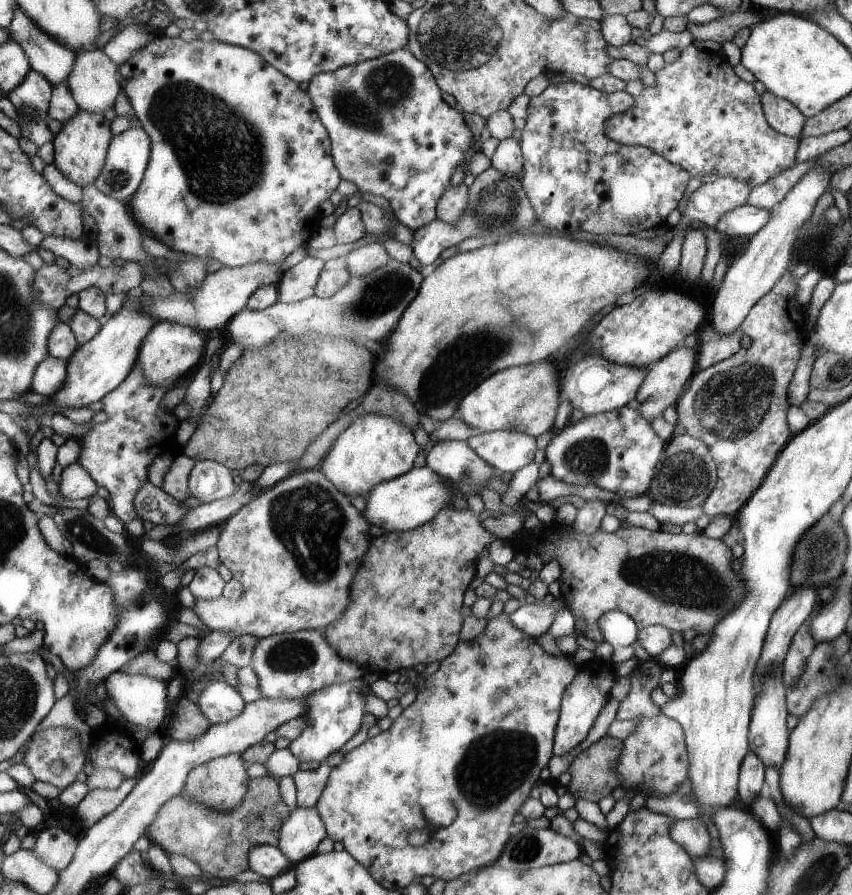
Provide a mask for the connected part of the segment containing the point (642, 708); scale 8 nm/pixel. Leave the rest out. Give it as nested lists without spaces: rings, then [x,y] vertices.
[[[654,659],[641,661],[639,666],[629,674],[631,690],[625,700],[619,704],[616,719],[632,720],[637,716],[653,717],[661,712],[661,708],[652,702],[652,690],[659,686],[660,674],[664,671]]]

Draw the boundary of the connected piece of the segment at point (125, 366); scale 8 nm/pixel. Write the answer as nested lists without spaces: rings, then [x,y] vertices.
[[[129,292],[123,307],[104,325],[102,332],[93,341],[82,345],[69,363],[67,384],[50,400],[60,408],[90,407],[92,402],[104,401],[113,390],[122,384],[133,370],[140,353],[142,341],[148,336],[155,318],[141,309],[140,292]]]

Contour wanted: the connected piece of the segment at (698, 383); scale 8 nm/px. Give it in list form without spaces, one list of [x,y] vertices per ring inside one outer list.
[[[792,265],[789,266],[784,276],[780,278],[780,282],[774,285],[773,288],[750,309],[748,316],[742,321],[740,328],[746,336],[750,336],[752,340],[751,346],[747,349],[742,348],[736,354],[733,354],[732,357],[720,361],[716,365],[709,366],[708,369],[697,370],[689,380],[686,390],[676,404],[678,414],[677,422],[684,426],[689,435],[693,435],[693,437],[697,439],[702,439],[706,443],[706,446],[709,446],[713,458],[717,463],[717,486],[713,492],[709,494],[709,498],[701,504],[703,506],[703,512],[710,517],[714,517],[715,515],[736,516],[736,514],[744,508],[745,502],[760,488],[762,481],[768,476],[769,470],[776,464],[776,458],[779,457],[778,454],[781,454],[780,450],[786,447],[786,442],[788,442],[788,438],[790,438],[790,429],[787,423],[787,410],[790,408],[790,402],[787,396],[788,384],[790,384],[792,374],[794,374],[794,370],[796,370],[798,358],[801,358],[801,346],[805,343],[802,336],[804,336],[804,325],[806,325],[806,308],[802,309],[800,305],[796,306],[796,300],[792,300],[792,298],[796,296],[796,290],[798,290],[798,280],[792,278],[791,271]]]

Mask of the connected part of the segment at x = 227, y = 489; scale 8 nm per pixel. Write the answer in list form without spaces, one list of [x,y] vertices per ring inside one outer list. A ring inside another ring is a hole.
[[[195,461],[189,474],[189,496],[209,503],[234,494],[238,482],[230,469],[216,461]]]

